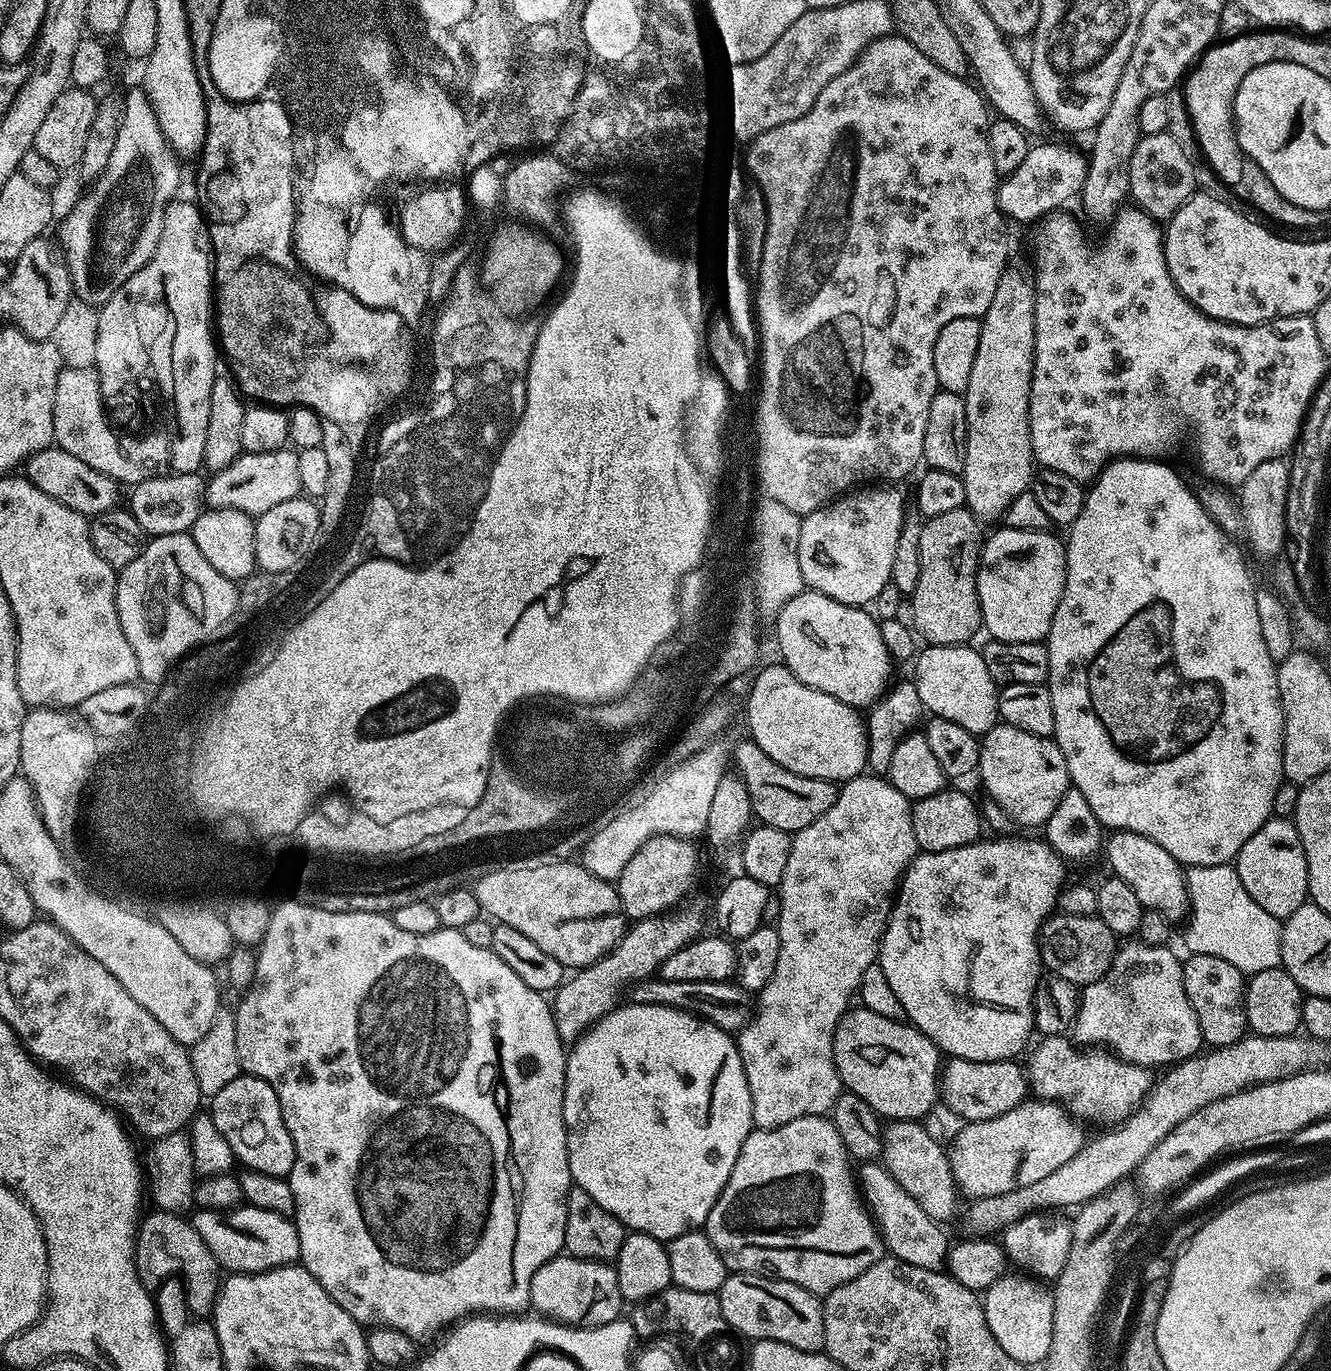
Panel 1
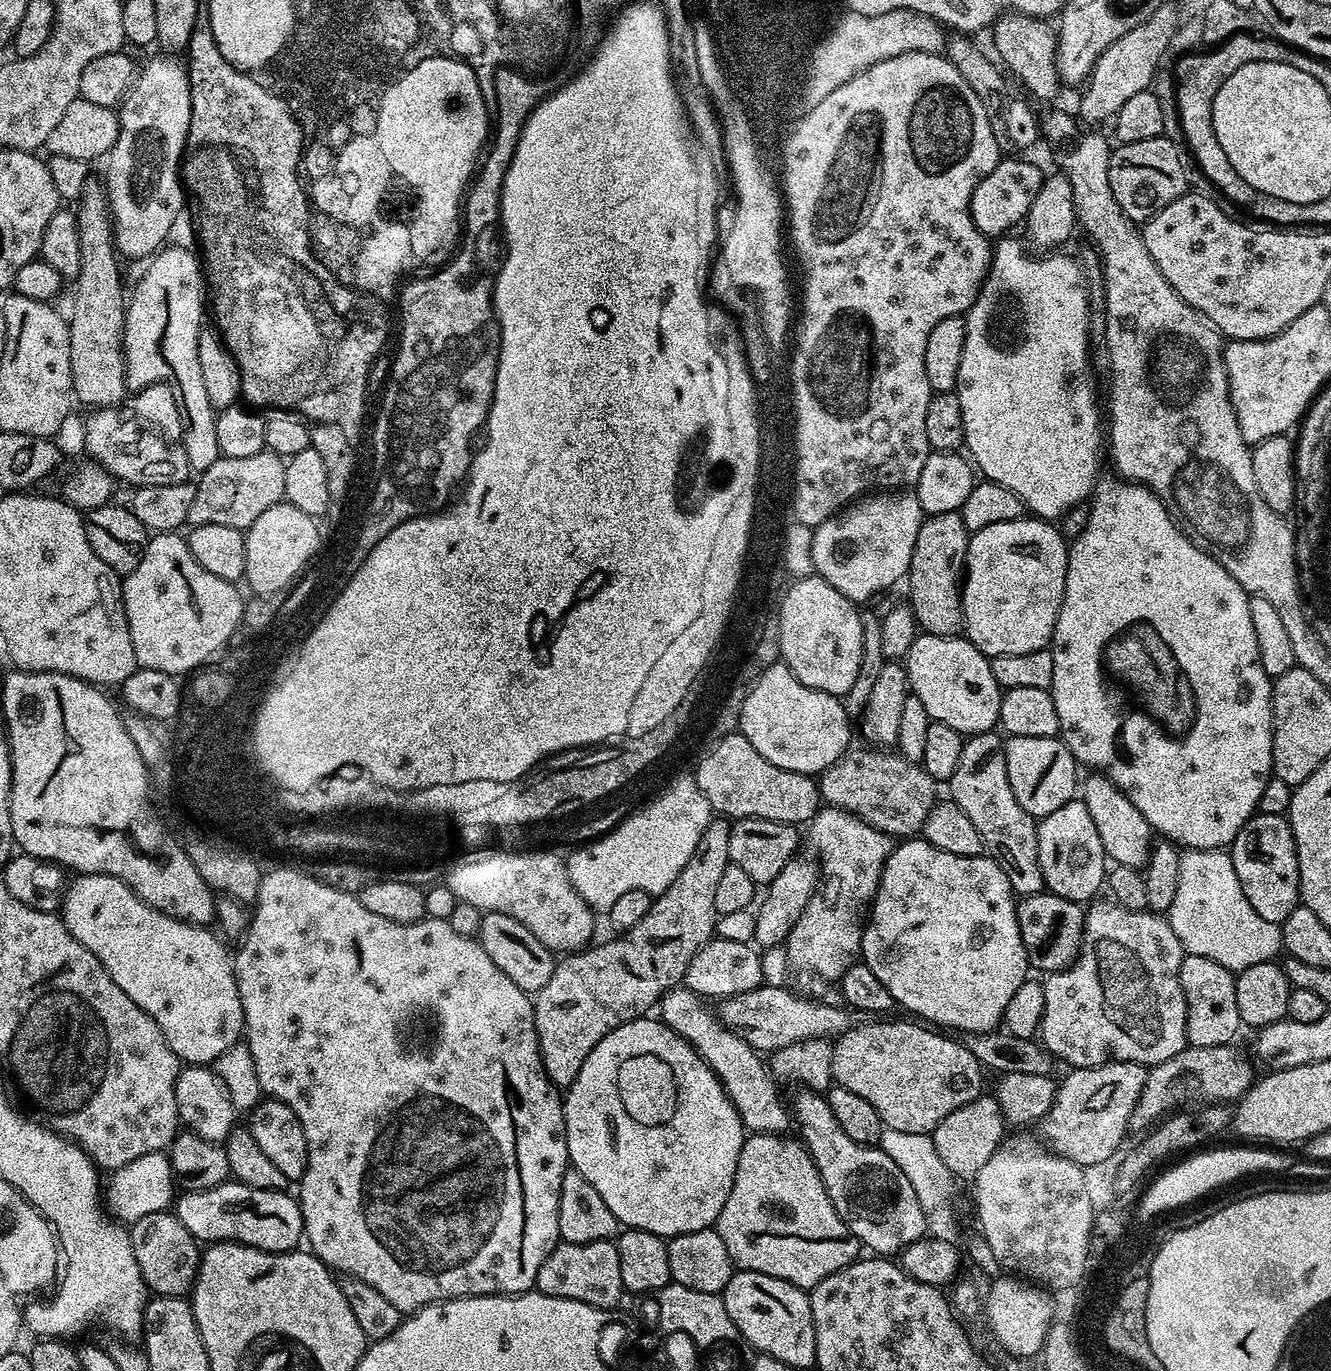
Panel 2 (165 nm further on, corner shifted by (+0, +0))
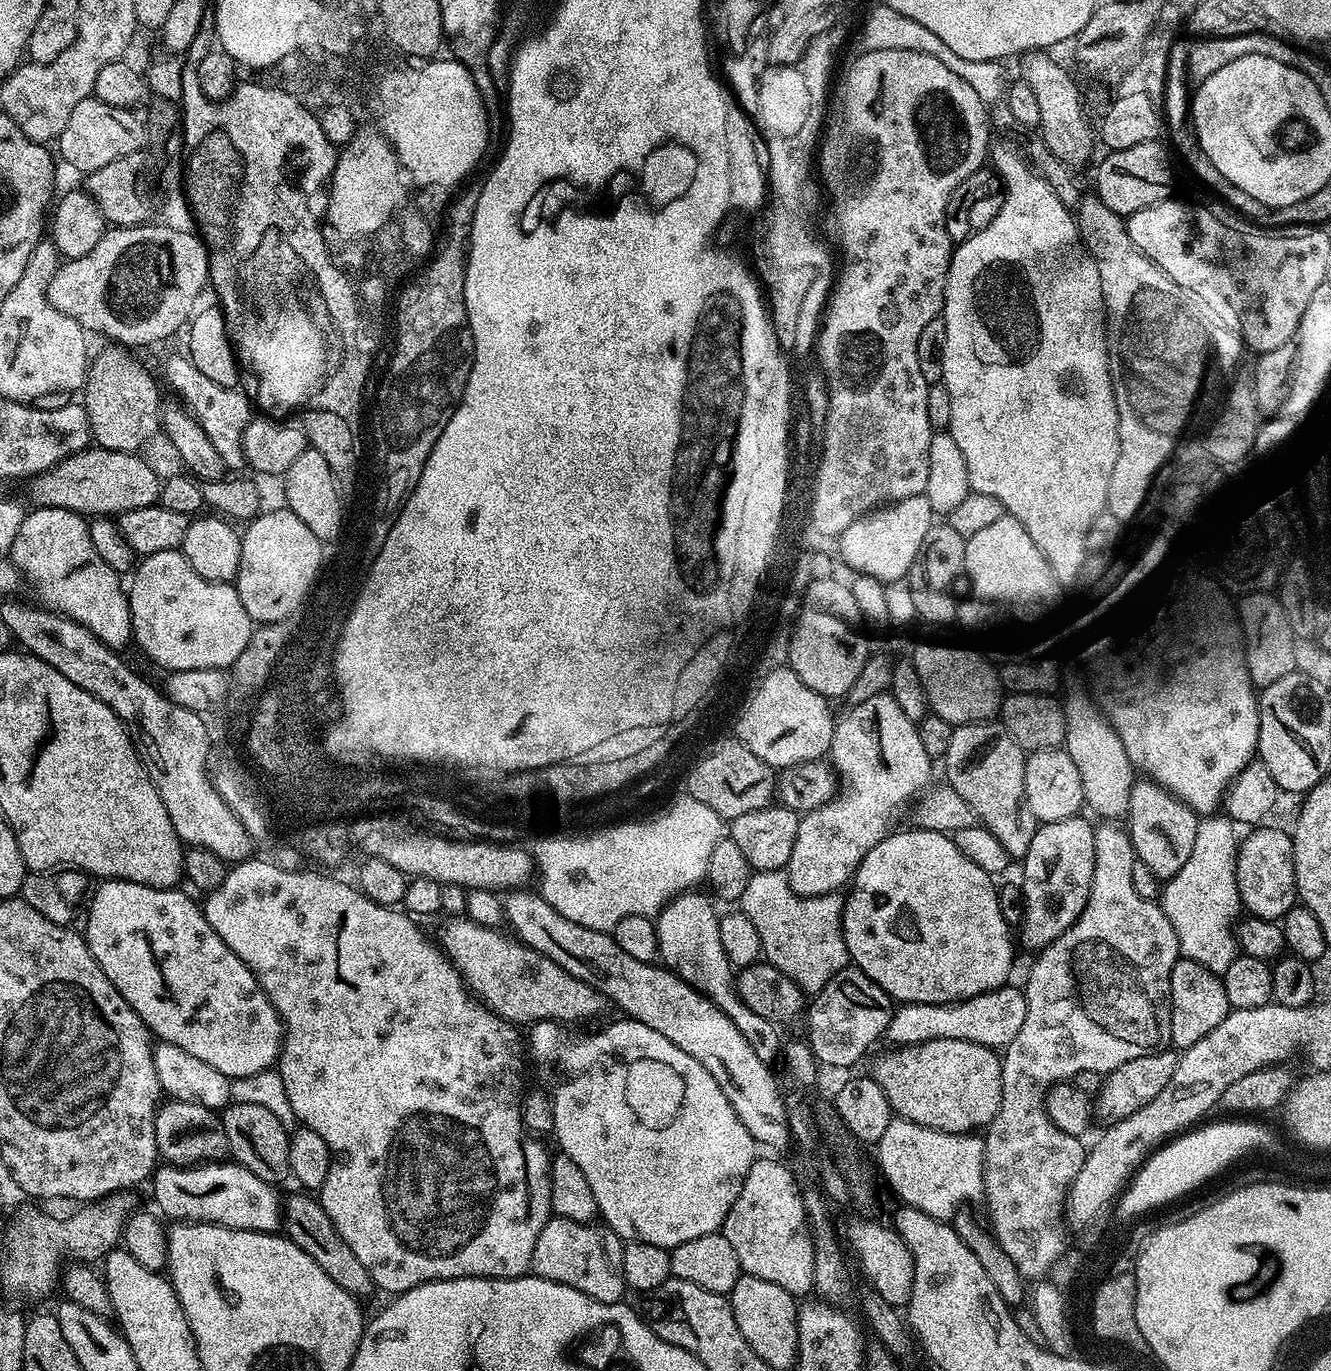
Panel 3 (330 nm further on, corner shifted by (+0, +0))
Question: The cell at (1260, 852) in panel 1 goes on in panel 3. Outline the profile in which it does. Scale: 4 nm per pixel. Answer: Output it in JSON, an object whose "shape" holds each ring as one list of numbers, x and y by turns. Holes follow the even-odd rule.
{"shape":[[1256,826,1236,849,1236,881,1240,903,1245,913,1263,920,1279,921,1297,907,1296,875,1292,857,1292,837,1287,831,1269,826]]}

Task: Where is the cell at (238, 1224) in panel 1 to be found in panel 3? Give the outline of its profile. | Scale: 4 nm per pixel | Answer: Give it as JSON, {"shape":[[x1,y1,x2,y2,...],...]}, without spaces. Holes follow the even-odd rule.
{"shape":[[235,1162,191,1168,160,1166,151,1177,151,1184,155,1207,172,1222,220,1224,224,1228,271,1233,275,1233,282,1224,282,1200,276,1197,277,1189]]}

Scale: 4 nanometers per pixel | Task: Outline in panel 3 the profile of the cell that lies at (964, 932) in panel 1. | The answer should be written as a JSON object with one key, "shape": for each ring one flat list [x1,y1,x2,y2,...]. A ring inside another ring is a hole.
{"shape":[[911,830,912,832,896,832,893,831,885,840,878,842,878,846,874,846,874,850,870,850,866,854,866,858,862,858,862,862,858,866,856,875,850,881,850,889,852,893,847,893,844,901,844,919,842,921,844,926,844,941,848,947,848,955,851,963,855,967,862,969,865,974,874,982,878,982,878,986,882,986,882,990,886,990,888,995,892,997,893,1001,903,1002,904,1004,954,1004,957,1000,968,1000,972,996,977,996,983,992,992,992,996,988,1003,988,1009,983,1008,975,1012,972,1012,940,1014,944,1014,936,1011,936,1010,925,1004,920,1002,910,999,908,999,891,998,884,992,880,993,877,986,870,982,870,982,866,977,866,975,862,970,862,970,858,966,858,966,854,962,854,962,850,958,850,954,846,951,835,943,832,921,832,919,830]]}

